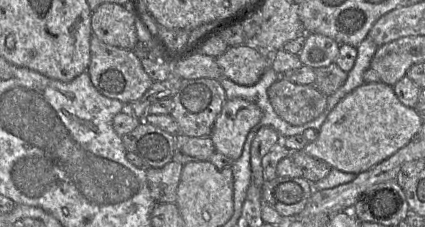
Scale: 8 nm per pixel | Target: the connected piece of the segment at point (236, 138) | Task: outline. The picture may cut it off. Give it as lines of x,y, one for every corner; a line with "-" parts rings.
242,98
227,100
210,135
215,150
232,161
237,160
249,131
261,118
262,111
256,103

